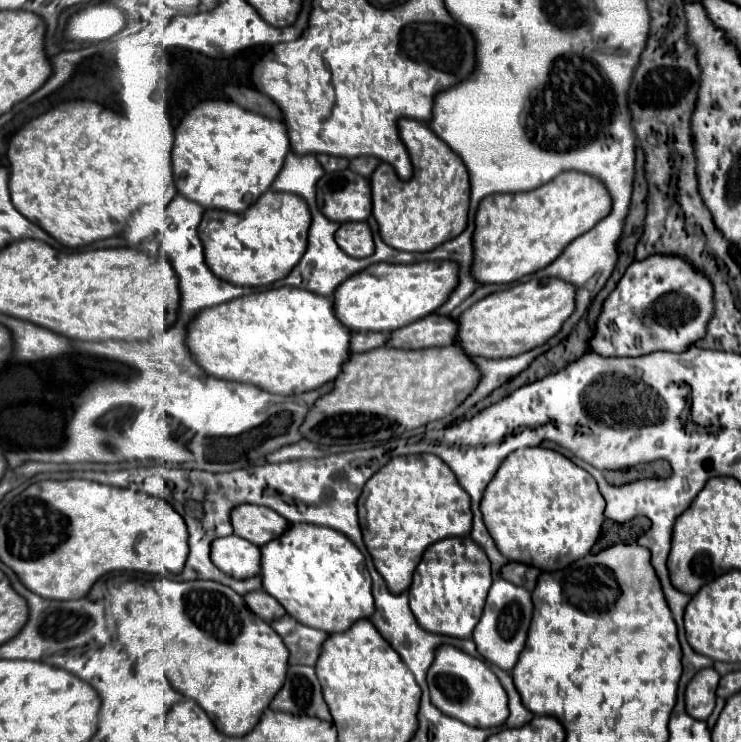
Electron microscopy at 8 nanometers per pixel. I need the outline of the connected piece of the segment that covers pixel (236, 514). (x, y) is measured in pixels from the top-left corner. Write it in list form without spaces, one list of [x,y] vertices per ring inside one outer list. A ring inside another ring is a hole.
[[[243,504],[231,510],[231,526],[237,536],[249,540],[255,546],[263,546],[267,540],[279,536],[287,528],[287,520],[267,506]]]

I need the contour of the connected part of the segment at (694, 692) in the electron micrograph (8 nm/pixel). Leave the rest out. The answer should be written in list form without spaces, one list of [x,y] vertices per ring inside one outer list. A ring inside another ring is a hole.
[[[713,668],[699,670],[685,690],[685,708],[687,714],[697,720],[707,720],[715,708],[715,690],[719,674]]]

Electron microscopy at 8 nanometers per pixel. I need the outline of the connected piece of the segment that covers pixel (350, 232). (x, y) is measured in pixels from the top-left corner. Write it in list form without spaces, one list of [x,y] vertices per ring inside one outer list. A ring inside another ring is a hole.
[[[345,222],[335,232],[335,242],[351,258],[367,258],[373,254],[373,234],[367,222]]]

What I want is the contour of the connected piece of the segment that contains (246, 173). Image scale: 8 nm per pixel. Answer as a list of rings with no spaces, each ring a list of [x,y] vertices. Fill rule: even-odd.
[[[207,100],[185,114],[175,128],[173,180],[177,192],[203,208],[243,212],[279,174],[289,152],[289,138],[281,120],[271,120],[239,108],[227,100]]]

